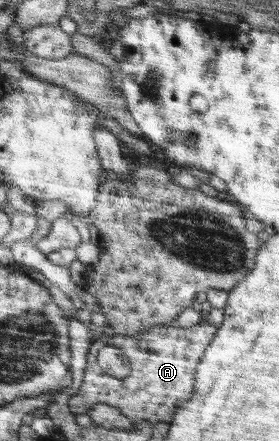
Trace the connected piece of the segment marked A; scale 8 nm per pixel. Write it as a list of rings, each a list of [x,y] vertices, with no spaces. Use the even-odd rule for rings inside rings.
[[[205,320],[188,328],[160,324],[136,336],[103,334],[88,348],[83,381],[76,394],[68,399],[69,410],[73,416],[87,414],[94,405],[104,403],[116,407],[123,416],[134,423],[170,424],[175,416],[175,410],[190,400],[192,386],[196,380],[196,369],[199,368],[200,361],[217,335],[216,326]],[[106,345],[124,351],[131,364],[131,373],[128,376],[114,378],[100,368],[97,354]]]

